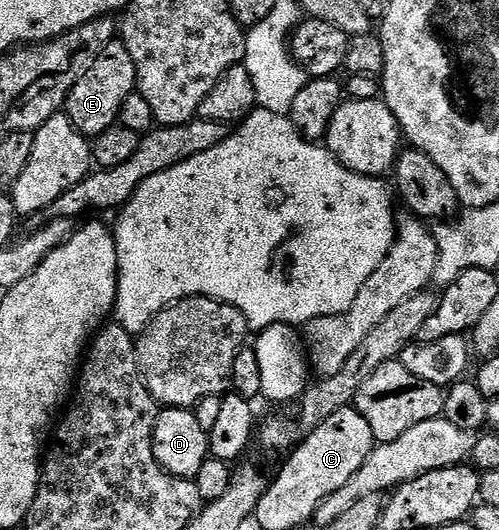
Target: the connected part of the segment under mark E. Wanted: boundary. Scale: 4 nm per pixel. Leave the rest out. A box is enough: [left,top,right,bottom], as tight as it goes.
[66,41,136,137]

